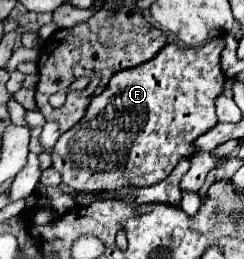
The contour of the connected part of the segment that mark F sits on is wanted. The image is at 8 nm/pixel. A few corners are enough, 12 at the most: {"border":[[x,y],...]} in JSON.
{"border":[[224,39],[118,71],[52,167],[156,185],[218,123]]}

